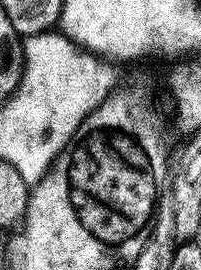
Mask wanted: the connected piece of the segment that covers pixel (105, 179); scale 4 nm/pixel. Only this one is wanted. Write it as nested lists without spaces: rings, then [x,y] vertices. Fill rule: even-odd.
[[[92,141],[92,145],[88,147],[90,147],[90,157],[100,157],[100,159],[90,159],[90,165],[78,165],[76,169],[72,169],[74,206],[80,219],[86,221],[88,231],[109,235],[122,223],[122,205],[126,211],[134,213],[132,215],[134,221],[142,221],[142,217],[155,217],[156,210],[152,208],[152,203],[160,203],[164,193],[163,186],[162,189],[160,187],[160,175],[152,175],[150,179],[151,171],[122,169],[114,157],[108,159],[108,145],[96,145]],[[126,195],[132,195],[132,199],[128,201]]]

